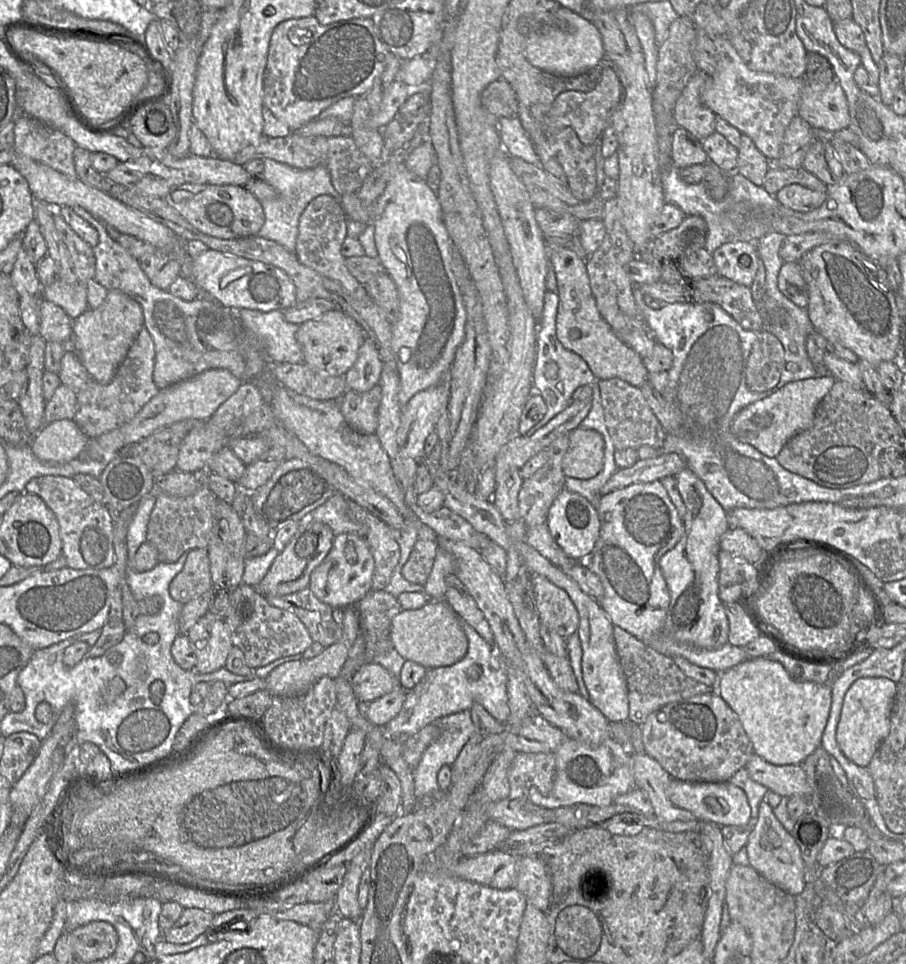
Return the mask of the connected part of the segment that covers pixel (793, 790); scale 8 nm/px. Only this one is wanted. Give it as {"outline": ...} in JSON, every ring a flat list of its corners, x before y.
{"outline":[[753,753,744,768,752,780,769,791,782,797,798,795,809,800,811,788,802,764,773,765]]}

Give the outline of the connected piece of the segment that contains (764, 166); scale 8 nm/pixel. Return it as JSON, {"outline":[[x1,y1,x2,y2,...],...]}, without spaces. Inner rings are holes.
{"outline":[[741,134,737,148,736,171,758,187,762,187,771,162,757,149,751,138]]}

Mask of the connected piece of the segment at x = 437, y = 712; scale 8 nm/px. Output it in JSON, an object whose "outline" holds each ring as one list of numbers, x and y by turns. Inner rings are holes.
{"outline":[[461,618,460,620,468,639,466,655,451,666,427,669,425,677,414,688,407,691,401,710,384,727,385,732,394,740,403,741,444,716,465,710,470,711,475,702,482,705,497,721,507,721,510,714,507,695,507,667,502,662,499,669,492,668,490,662,492,646,471,625],[474,664,479,665,482,669,481,676,477,680,471,680,467,676,468,668]]}

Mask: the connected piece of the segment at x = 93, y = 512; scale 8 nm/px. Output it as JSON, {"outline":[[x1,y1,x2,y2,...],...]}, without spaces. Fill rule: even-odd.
{"outline":[[44,475,31,479,25,491,40,496,55,514,62,539,66,567,84,569,110,568,115,563,114,513,94,500,69,477]]}

